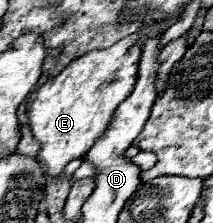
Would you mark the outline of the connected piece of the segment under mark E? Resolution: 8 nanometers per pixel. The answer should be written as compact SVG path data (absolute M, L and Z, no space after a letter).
M128 35L108 49L78 57L58 77L46 81L28 95L28 125L40 143L36 159L44 167L48 179L60 177L70 161L84 157L92 149L92 143L108 131L116 107L134 91L140 55L142 45L138 43L138 35Z

